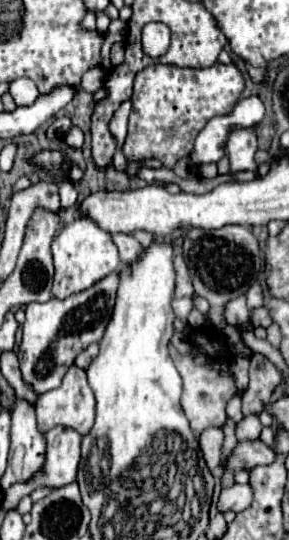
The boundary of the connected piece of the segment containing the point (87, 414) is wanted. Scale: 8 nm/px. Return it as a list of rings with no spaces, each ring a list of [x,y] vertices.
[[[75,364],[67,370],[65,378],[63,378],[63,384],[55,390],[49,390],[45,394],[39,396],[37,404],[35,404],[35,410],[37,410],[37,426],[39,426],[39,432],[47,432],[51,430],[53,426],[67,426],[67,428],[73,428],[77,430],[81,436],[89,434],[91,432],[91,426],[95,422],[95,396],[87,384],[87,376],[85,376],[85,370],[83,368],[77,368]]]

